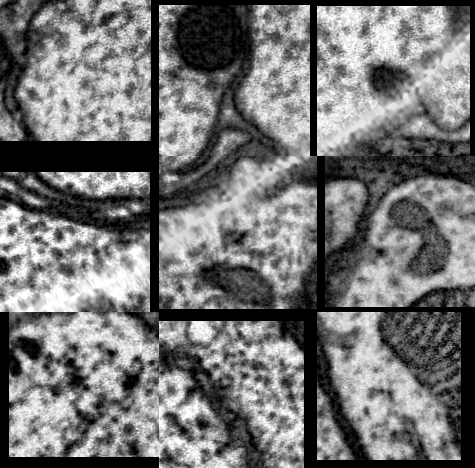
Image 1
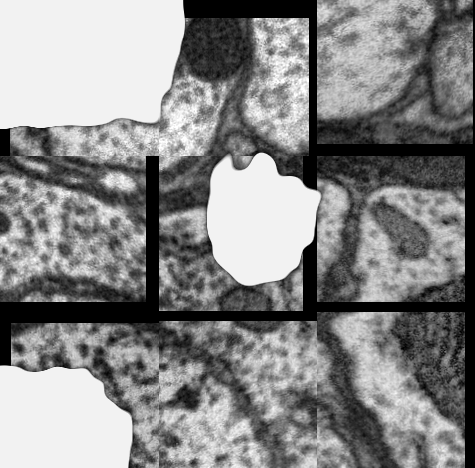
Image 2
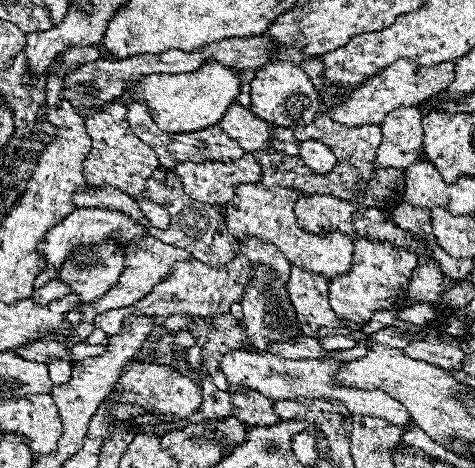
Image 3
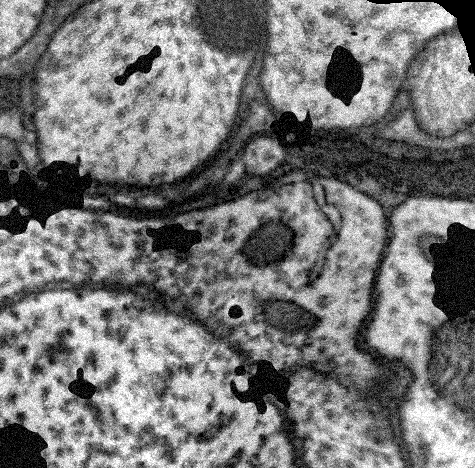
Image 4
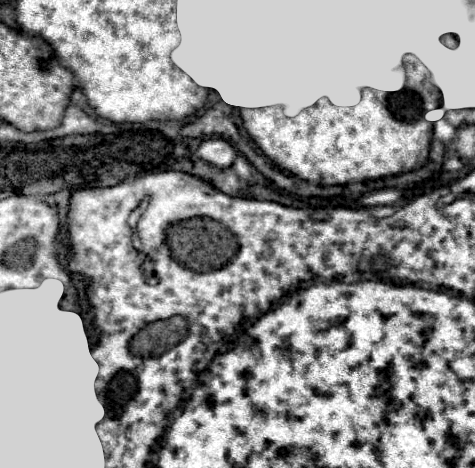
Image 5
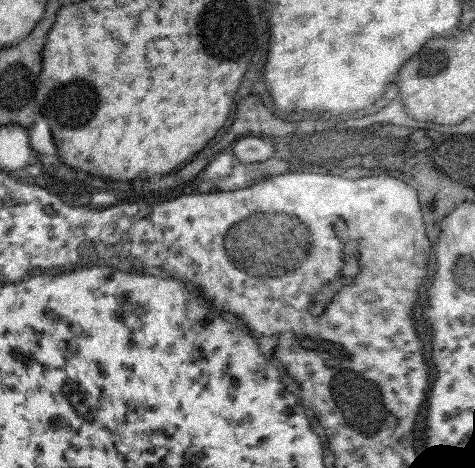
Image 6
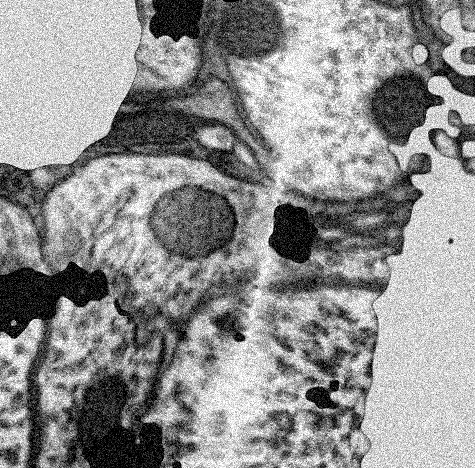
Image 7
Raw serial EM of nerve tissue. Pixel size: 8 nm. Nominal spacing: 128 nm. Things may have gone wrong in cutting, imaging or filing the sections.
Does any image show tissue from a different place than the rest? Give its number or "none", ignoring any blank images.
3

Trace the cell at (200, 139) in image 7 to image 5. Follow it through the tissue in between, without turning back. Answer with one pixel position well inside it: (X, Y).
(218, 152)

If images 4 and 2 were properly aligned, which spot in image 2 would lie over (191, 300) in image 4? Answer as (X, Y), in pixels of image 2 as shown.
(181, 305)

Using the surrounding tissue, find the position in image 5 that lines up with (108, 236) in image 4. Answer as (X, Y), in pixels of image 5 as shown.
(370, 236)

